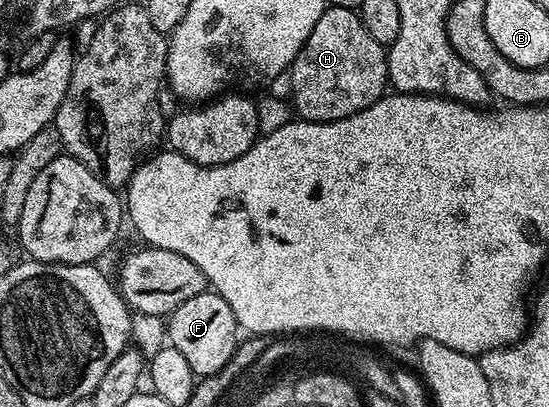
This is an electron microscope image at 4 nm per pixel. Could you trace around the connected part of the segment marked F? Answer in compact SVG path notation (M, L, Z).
M211 289L198 293L198 297L190 297L190 301L182 301L182 305L178 305L166 319L167 342L186 357L190 369L194 369L198 377L218 373L228 364L238 346L236 331L238 324L234 309Z

